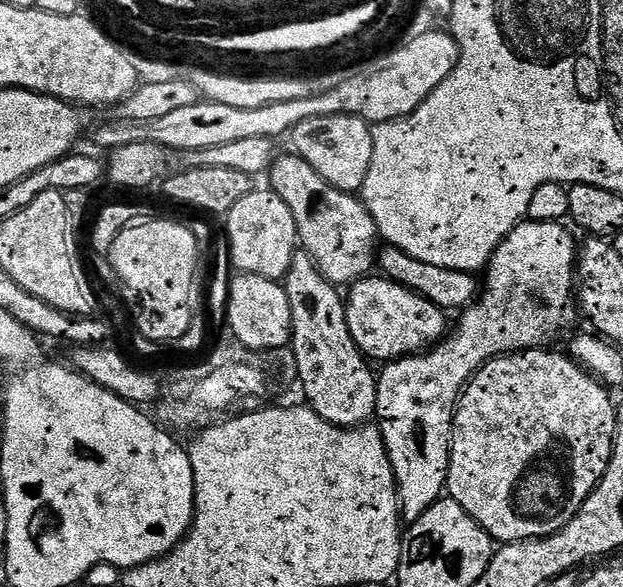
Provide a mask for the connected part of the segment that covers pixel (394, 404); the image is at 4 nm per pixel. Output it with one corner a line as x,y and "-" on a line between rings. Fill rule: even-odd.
521,221
520,224
511,231
498,245
498,249
492,255
491,261
486,268
486,274
482,279
482,294
476,302
470,307
463,308
460,320
455,320
454,330
443,341
427,348
423,353
406,355
402,359
394,359
383,364
384,372
379,372
376,380
376,413
375,418
378,420
380,435
384,439
384,444
388,450
388,456
392,462
392,468
396,474
396,493
400,497
400,514
405,524
412,524
430,509
445,494
446,484
448,482
448,462
452,452
452,417
456,413
456,403
460,399
460,393
467,387
472,376
480,370
484,364
497,359
499,355
510,355
518,351
530,351
533,349
543,348
551,339
556,339
572,322
578,319
578,299
574,292
578,287
578,239
571,235
564,228
563,222
559,223
534,223
531,221

